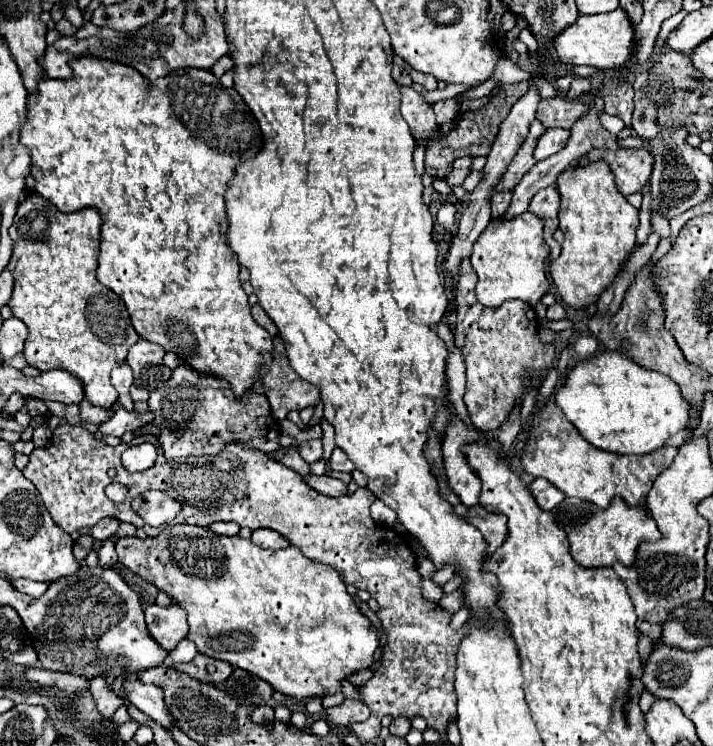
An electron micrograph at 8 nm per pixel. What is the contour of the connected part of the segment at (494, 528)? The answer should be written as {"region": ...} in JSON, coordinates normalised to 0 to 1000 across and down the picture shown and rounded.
{"region":[[[675,677],[661,680],[649,690],[649,696],[677,714],[683,725],[683,739],[680,739],[683,744],[689,744],[705,728],[705,720],[711,720],[711,693],[683,688],[680,682],[675,682]]]}

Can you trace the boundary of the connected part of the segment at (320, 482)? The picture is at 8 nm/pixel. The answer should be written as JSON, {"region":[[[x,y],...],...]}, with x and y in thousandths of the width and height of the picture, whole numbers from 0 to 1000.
{"region":[[[436,637],[436,639],[428,639],[428,645],[445,655],[447,661],[453,664],[464,664],[464,666],[478,666],[478,664],[487,664],[487,647],[478,645],[478,642],[467,642],[467,639],[445,639],[445,637]]]}

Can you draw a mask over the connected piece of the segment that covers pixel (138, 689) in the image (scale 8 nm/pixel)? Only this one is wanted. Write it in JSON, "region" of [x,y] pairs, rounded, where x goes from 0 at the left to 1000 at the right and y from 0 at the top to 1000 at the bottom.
{"region":[[[181,908],[175,913],[173,926],[178,929],[181,940],[201,953],[203,958],[209,958],[223,975],[229,977],[240,977],[245,975],[245,964],[237,956],[231,940],[229,940],[229,926],[220,918],[201,918],[198,913],[192,913],[189,908]]]}

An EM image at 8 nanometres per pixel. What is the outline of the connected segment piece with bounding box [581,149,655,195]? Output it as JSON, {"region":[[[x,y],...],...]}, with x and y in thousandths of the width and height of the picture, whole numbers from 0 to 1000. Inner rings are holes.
{"region":[[[832,200],[823,210],[818,210],[815,218],[835,216],[840,210],[849,213],[857,229],[863,232],[865,251],[874,261],[893,259],[910,248],[919,213],[907,200],[863,200],[863,202]]]}

